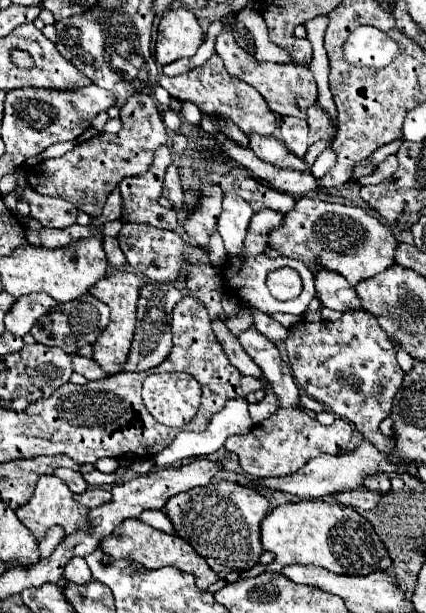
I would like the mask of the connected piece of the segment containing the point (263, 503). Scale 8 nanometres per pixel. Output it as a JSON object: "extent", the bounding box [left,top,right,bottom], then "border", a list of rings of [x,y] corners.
{"extent":[166,481,268,573],"border":[[[220,481],[206,487],[190,489],[186,493],[174,495],[166,503],[166,515],[174,523],[178,537],[188,541],[216,573],[248,571],[258,563],[262,555],[260,523],[268,515],[268,499],[254,487]]]}

